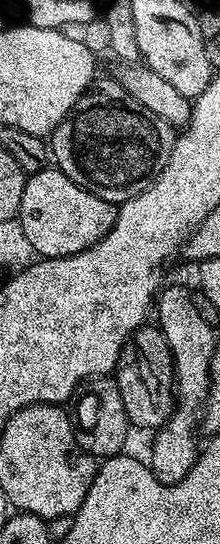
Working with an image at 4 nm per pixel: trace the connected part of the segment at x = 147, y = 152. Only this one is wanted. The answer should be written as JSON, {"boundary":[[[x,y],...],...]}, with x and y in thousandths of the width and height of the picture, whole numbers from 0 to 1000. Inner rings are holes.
{"boundary":[[[505,154],[464,158],[450,165],[414,162],[373,175],[373,182],[318,200],[300,219],[223,248],[218,274],[241,303],[368,349],[418,353],[495,371],[550,375],[682,344],[682,336],[714,327],[745,301],[764,301],[795,252],[795,241],[741,217],[709,213],[709,206],[673,206],[673,199],[636,191],[636,184],[600,184],[600,176],[564,160]]]}

